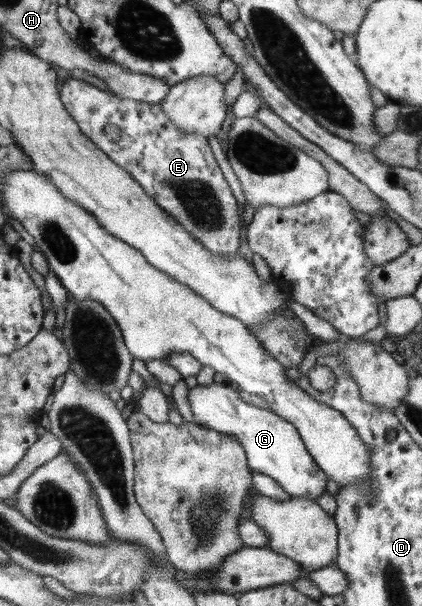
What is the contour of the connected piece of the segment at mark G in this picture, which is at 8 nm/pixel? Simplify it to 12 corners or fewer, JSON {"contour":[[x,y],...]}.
{"contour":[[229,383],[189,389],[196,420],[231,434],[252,471],[317,499],[327,474],[297,428]]}

